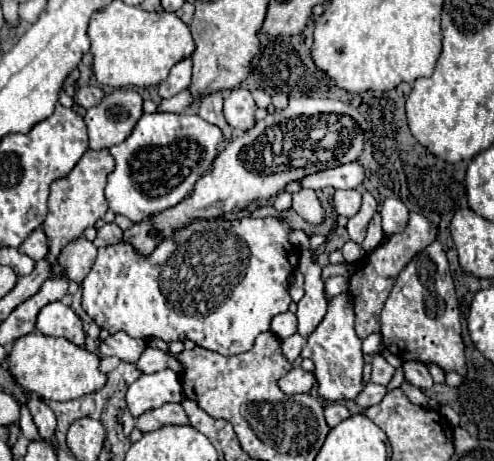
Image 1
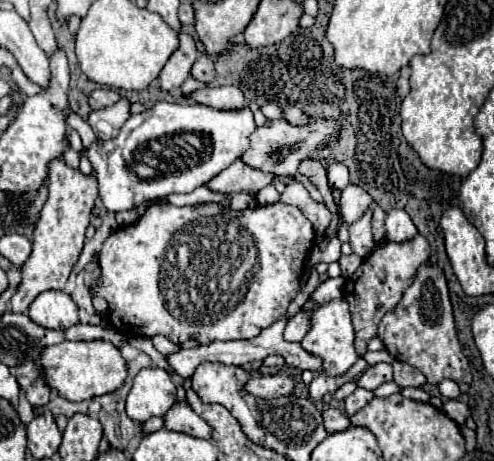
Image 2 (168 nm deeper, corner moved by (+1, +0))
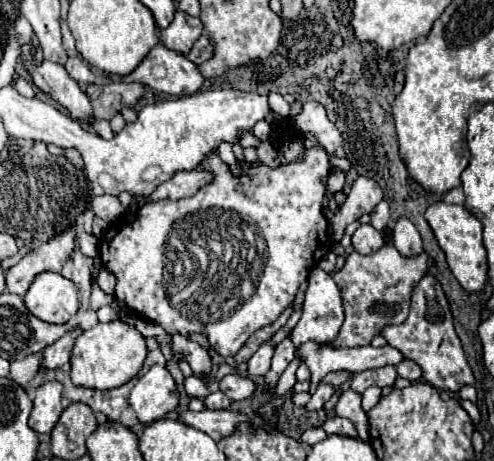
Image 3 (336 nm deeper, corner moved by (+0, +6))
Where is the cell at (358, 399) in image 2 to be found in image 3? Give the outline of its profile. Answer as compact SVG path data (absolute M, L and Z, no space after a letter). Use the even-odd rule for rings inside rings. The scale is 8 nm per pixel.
M345 390L335 406L335 412L337 412L337 416L347 418L355 424L359 438L363 438L363 440L369 438L369 424L367 424L365 410L361 408L361 394L359 392Z

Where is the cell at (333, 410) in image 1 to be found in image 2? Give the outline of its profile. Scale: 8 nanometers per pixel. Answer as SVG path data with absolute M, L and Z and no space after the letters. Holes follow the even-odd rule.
M326 408L324 410L324 428L328 434L334 434L334 432L342 432L342 430L348 430L352 426L352 422L348 420L348 416L336 408Z

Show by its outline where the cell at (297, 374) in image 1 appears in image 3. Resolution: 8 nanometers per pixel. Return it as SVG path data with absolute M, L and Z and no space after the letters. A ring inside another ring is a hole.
M229 374L221 380L219 388L231 398L231 400L245 400L251 398L257 390L257 384L249 378L249 376L241 376L241 374Z

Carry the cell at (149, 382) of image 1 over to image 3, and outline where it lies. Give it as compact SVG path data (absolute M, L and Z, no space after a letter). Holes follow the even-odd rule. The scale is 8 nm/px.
M153 364L145 376L137 380L129 398L141 424L151 424L163 418L179 404L177 384L165 366Z

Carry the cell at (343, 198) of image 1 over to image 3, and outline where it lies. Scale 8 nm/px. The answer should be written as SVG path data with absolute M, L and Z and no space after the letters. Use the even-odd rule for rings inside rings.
M359 176L351 186L345 204L329 220L331 238L341 240L347 224L359 220L363 214L369 214L375 208L375 204L379 204L381 198L383 198L383 192L379 184L375 184L375 180L367 180L365 176Z

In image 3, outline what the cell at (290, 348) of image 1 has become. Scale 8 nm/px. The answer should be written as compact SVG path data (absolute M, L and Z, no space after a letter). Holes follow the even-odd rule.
M261 344L259 346L259 350L251 356L251 360L249 360L249 376L253 376L253 378L263 378L267 372L269 372L269 368L271 368L271 358L273 358L273 352L275 352L275 348L271 346L271 344Z

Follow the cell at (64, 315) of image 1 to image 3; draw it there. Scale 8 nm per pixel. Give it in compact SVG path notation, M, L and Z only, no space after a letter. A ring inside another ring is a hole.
M43 272L33 280L29 292L25 294L25 304L39 320L65 324L77 314L79 296L71 280L55 272Z

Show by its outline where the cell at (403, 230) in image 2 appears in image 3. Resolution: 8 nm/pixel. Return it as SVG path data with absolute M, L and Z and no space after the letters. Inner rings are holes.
M401 216L397 218L395 222L395 228L393 228L393 246L403 254L403 256L415 256L423 250L421 246L421 236L419 236L419 230L415 228L415 224Z

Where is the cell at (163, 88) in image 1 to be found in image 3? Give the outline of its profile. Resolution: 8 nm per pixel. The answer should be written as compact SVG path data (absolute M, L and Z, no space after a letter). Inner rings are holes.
M177 10L175 20L161 32L161 42L165 44L165 48L187 56L201 34L203 34L201 18L193 18Z

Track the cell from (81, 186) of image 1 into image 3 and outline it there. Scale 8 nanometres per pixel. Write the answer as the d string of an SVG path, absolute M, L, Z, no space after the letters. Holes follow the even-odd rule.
M71 224L61 234L55 234L51 240L33 246L9 272L7 272L7 290L17 296L25 296L35 276L43 272L61 272L65 262L75 250L75 224Z

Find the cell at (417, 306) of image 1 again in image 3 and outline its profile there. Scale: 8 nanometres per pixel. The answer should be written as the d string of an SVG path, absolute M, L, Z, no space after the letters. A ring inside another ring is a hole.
M425 274L421 282L413 288L407 320L397 326L385 326L381 336L389 342L389 346L397 348L405 358L415 360L423 370L423 378L435 388L459 392L461 386L475 382L465 352L461 348L461 340L453 328L449 302L443 294L441 284L431 274Z

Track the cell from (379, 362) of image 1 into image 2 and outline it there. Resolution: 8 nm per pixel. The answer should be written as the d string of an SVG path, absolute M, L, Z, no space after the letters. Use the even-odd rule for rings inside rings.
M376 364L376 366L368 366L362 376L358 378L358 386L366 388L366 390L374 390L384 382L392 380L392 366L390 364Z

